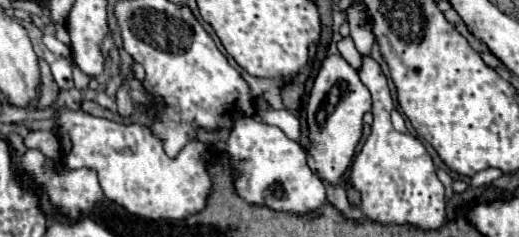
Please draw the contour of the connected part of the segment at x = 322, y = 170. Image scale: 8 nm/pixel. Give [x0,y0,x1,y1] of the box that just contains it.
[305,55,371,187]

